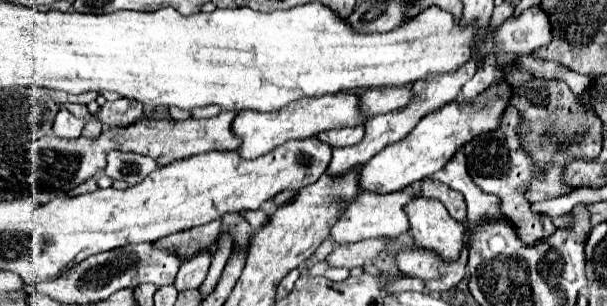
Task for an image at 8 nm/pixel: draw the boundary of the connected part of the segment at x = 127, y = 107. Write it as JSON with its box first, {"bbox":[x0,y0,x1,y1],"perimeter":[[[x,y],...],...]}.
{"bbox":[95,99,143,129],"perimeter":[[[119,99],[119,101],[107,101],[99,107],[95,113],[95,119],[101,121],[103,129],[111,127],[129,127],[137,123],[143,117],[143,105],[131,99]]]}

